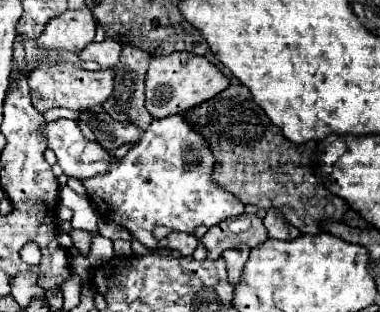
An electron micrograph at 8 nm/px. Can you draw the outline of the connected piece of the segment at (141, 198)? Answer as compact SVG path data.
M169 115L155 119L123 159L111 157L107 173L83 181L83 185L103 219L125 227L145 247L157 249L159 245L151 235L155 225L195 233L201 225L211 227L243 213L243 203L211 181L213 163L215 157L207 141L185 123L183 115Z

